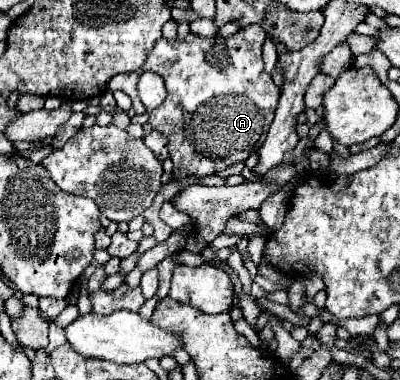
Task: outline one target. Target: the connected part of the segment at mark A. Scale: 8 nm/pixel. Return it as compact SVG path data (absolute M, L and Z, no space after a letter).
M250 25L240 29L238 33L230 37L200 37L194 33L188 33L184 39L164 39L160 37L154 51L142 65L142 71L154 71L164 79L166 85L166 99L160 107L146 111L144 103L138 97L138 79L140 73L120 73L110 79L108 89L110 91L124 91L132 99L132 107L136 113L148 113L150 125L164 133L170 143L170 159L174 163L174 175L172 179L188 177L188 175L214 175L216 171L236 163L244 161L248 153L254 153L262 141L266 139L266 131L274 119L274 111L278 107L278 95L280 89L274 85L272 77L264 71L264 61L262 61L262 43L266 39L266 31L258 25Z

